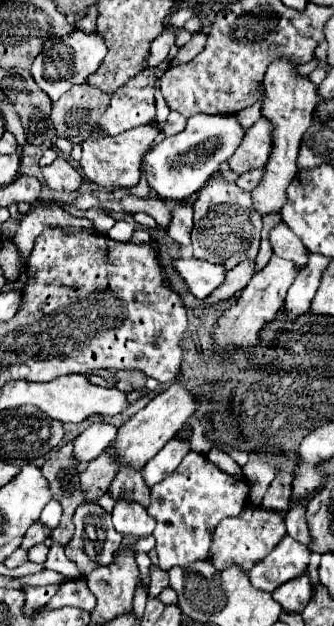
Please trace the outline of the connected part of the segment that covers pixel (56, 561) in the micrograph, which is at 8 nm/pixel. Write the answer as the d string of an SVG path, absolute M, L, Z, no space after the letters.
M54 543L49 549L44 566L47 569L58 571L60 575L64 575L68 579L82 579L84 577L84 573L66 557L64 548L58 543Z

